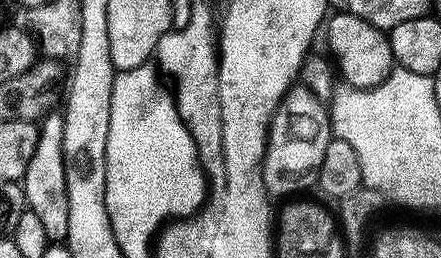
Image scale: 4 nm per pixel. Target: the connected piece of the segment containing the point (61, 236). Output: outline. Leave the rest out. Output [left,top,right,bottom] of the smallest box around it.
[21,111,69,242]

